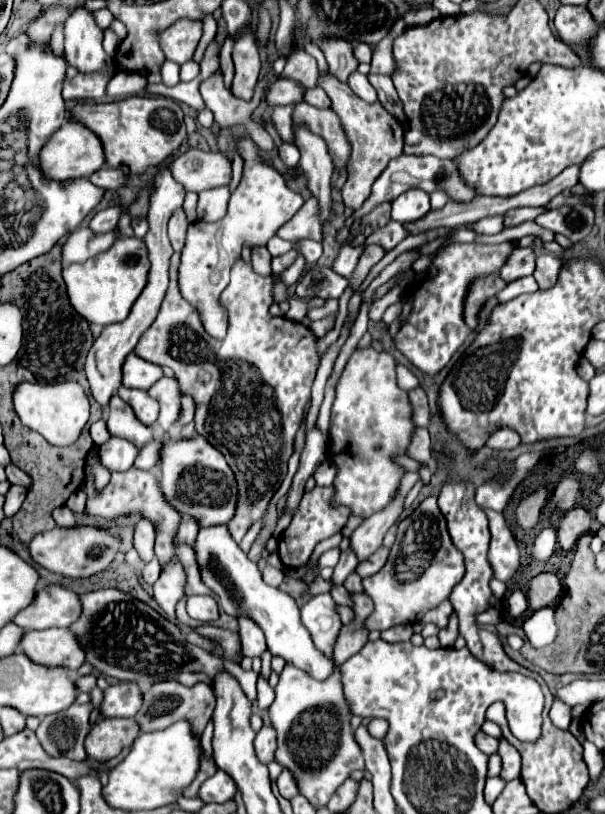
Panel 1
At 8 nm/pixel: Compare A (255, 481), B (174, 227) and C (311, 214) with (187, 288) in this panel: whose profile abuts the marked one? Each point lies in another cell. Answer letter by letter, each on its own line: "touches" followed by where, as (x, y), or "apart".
A: touches (196, 307)
B: touches (184, 238)
C: touches (291, 218)

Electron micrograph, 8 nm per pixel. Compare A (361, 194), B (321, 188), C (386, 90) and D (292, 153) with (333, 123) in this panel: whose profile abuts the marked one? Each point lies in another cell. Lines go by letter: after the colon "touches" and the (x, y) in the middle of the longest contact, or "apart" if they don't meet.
A: touches (344, 134)
B: touches (321, 137)
C: apart
D: apart

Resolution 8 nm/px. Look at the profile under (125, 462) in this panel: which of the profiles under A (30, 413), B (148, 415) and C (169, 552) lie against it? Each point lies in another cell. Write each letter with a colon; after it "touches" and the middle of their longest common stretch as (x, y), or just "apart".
A: apart
B: apart
C: touches (121, 471)

